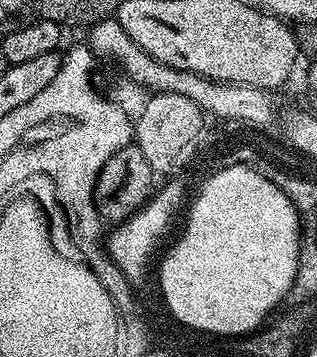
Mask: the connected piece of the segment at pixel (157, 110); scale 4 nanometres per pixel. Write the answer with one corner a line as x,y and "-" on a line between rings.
156,92
146,97
147,105
133,120
133,142
145,154
145,162
156,174
163,178
170,178
184,171
181,163
186,160
184,151
205,125
205,113
197,106
197,102
189,102
181,94
172,92

